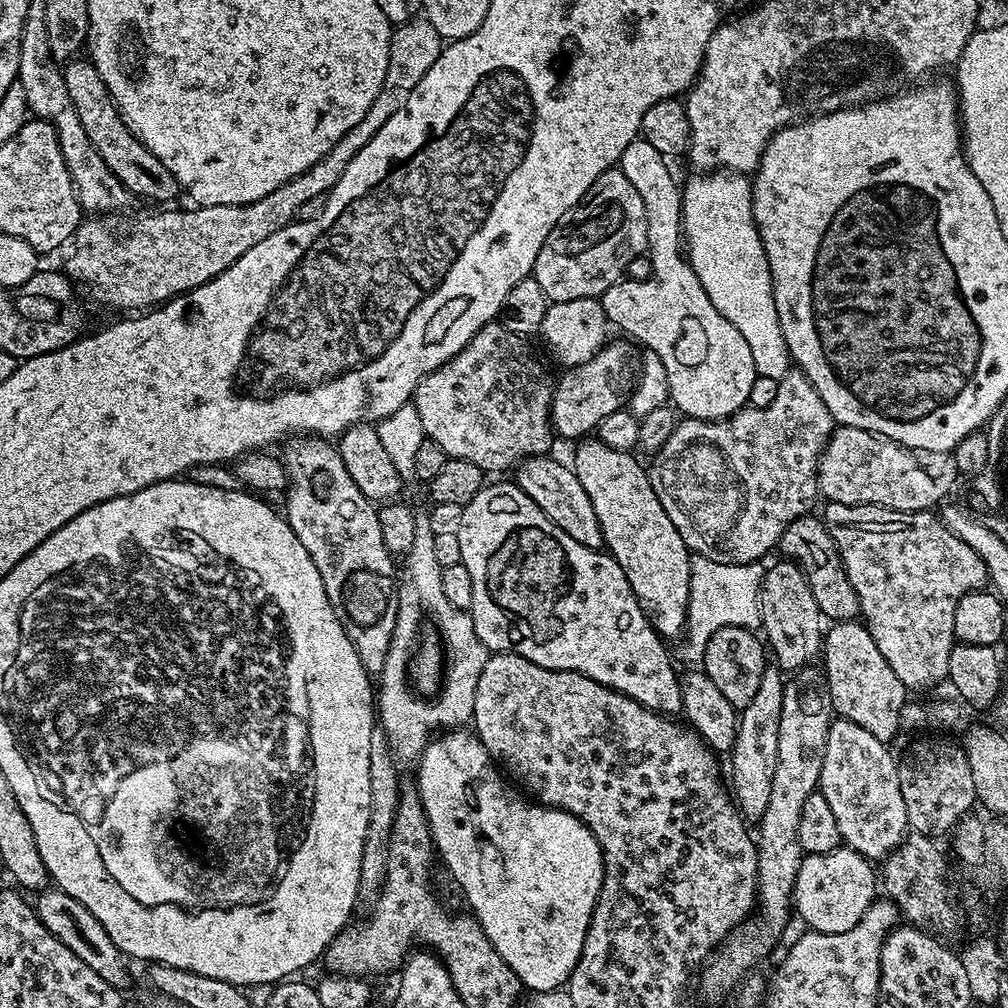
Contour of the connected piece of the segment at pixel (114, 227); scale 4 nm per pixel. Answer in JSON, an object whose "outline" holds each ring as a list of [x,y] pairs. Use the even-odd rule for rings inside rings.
{"outline":[[[417,18],[408,20],[399,25],[393,31],[392,41],[390,42],[390,62],[386,66],[386,78],[382,82],[382,90],[378,90],[378,98],[370,105],[370,110],[366,110],[362,122],[358,126],[350,126],[338,142],[324,155],[310,170],[298,174],[290,182],[278,186],[266,198],[258,198],[258,202],[249,204],[235,204],[234,206],[192,206],[189,212],[144,212],[141,216],[132,216],[127,220],[124,214],[96,214],[91,218],[85,219],[80,227],[76,229],[74,245],[76,249],[72,252],[72,257],[68,260],[66,272],[77,285],[88,284],[88,292],[100,304],[109,304],[112,308],[136,308],[132,310],[148,310],[153,306],[159,306],[166,300],[174,296],[182,296],[192,288],[202,286],[210,282],[218,274],[222,274],[246,250],[251,250],[262,242],[262,238],[270,238],[278,230],[282,230],[288,224],[296,220],[299,208],[306,203],[309,198],[327,196],[332,191],[332,187],[346,174],[346,166],[358,158],[358,150],[398,114],[406,106],[414,86],[426,78],[426,70],[434,66],[436,59],[440,57],[442,51],[442,41],[438,30],[427,18]]]}

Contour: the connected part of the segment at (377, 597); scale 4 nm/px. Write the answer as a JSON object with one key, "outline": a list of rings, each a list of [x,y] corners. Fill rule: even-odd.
{"outline":[[[300,434],[289,439],[283,448],[282,459],[288,472],[288,501],[282,507],[283,515],[294,534],[298,534],[298,542],[306,546],[306,554],[310,554],[314,566],[318,566],[322,586],[326,586],[326,598],[340,619],[340,625],[346,630],[362,666],[370,674],[379,674],[386,662],[395,616],[398,614],[398,568],[392,565],[393,553],[388,552],[386,542],[382,542],[377,505],[368,500],[358,486],[354,486],[354,478],[350,478],[342,462],[339,447],[331,439]]]}

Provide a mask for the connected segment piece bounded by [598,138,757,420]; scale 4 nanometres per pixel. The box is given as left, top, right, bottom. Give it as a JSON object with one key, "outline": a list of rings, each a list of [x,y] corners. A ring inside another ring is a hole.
{"outline":[[[637,138],[630,142],[630,146],[626,146],[626,150],[622,150],[618,161],[618,170],[622,174],[626,174],[626,178],[630,182],[630,186],[634,186],[634,190],[638,190],[638,198],[642,198],[644,203],[644,209],[648,215],[649,221],[660,223],[660,241],[653,243],[650,248],[650,256],[652,252],[652,277],[649,280],[628,280],[629,278],[621,278],[614,286],[610,286],[606,289],[599,301],[602,306],[602,310],[605,311],[605,316],[608,319],[609,325],[617,326],[624,332],[629,332],[634,339],[640,344],[645,344],[649,353],[658,354],[661,358],[662,364],[666,368],[667,379],[669,382],[669,394],[671,403],[674,405],[677,413],[683,414],[685,417],[693,420],[725,420],[728,416],[733,416],[735,412],[739,412],[741,408],[748,404],[750,398],[750,386],[754,386],[754,382],[757,378],[757,372],[755,370],[754,357],[750,352],[750,345],[742,334],[722,316],[715,308],[715,304],[710,302],[710,298],[707,297],[706,290],[703,289],[701,282],[699,282],[698,274],[692,269],[689,261],[686,259],[685,253],[680,253],[680,246],[682,250],[682,221],[681,221],[681,185],[672,177],[672,172],[668,169],[669,161],[662,154],[658,154],[658,150],[654,150],[654,146],[650,146],[650,142],[646,142],[643,138]]]}

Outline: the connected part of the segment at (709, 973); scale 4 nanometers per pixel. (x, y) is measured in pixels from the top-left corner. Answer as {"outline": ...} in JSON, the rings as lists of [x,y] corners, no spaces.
{"outline":[[[796,678],[785,683],[782,722],[778,722],[778,766],[770,789],[770,806],[766,806],[766,814],[762,814],[758,821],[757,902],[752,915],[728,935],[699,973],[700,992],[712,1004],[722,1003],[731,992],[733,995],[737,991],[738,985],[747,977],[744,975],[775,950],[780,935],[788,928],[788,919],[793,919],[796,879],[802,863],[798,822],[802,822],[802,806],[806,806],[806,798],[819,789],[826,738],[833,719],[828,693],[821,685],[819,688],[812,680],[796,681]]]}

